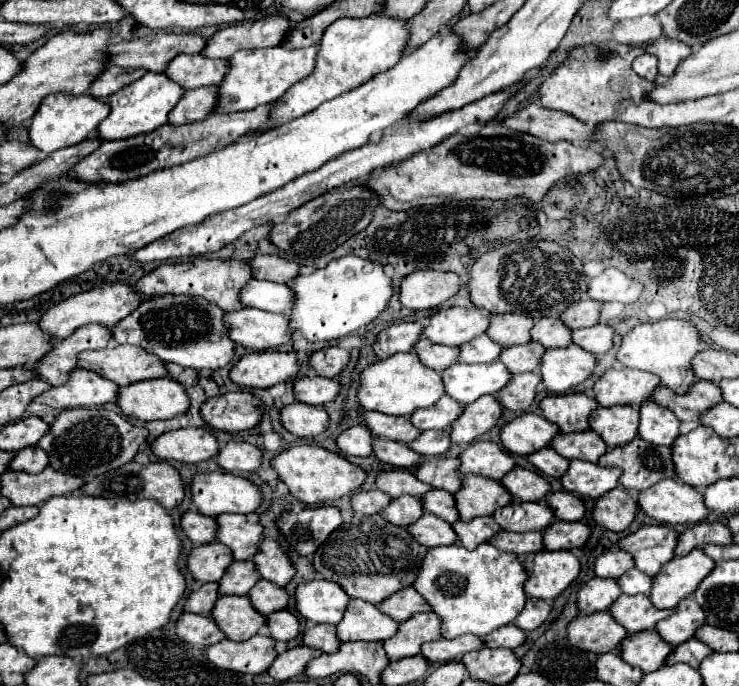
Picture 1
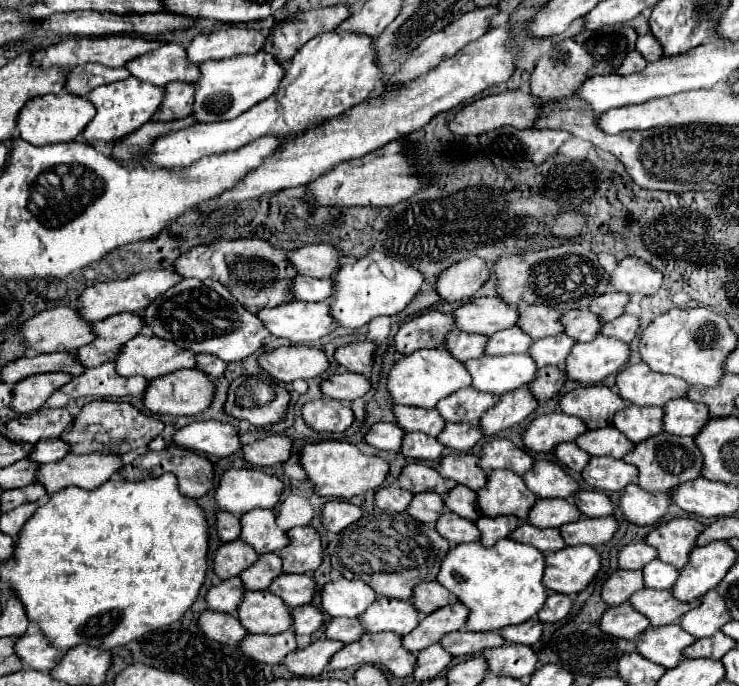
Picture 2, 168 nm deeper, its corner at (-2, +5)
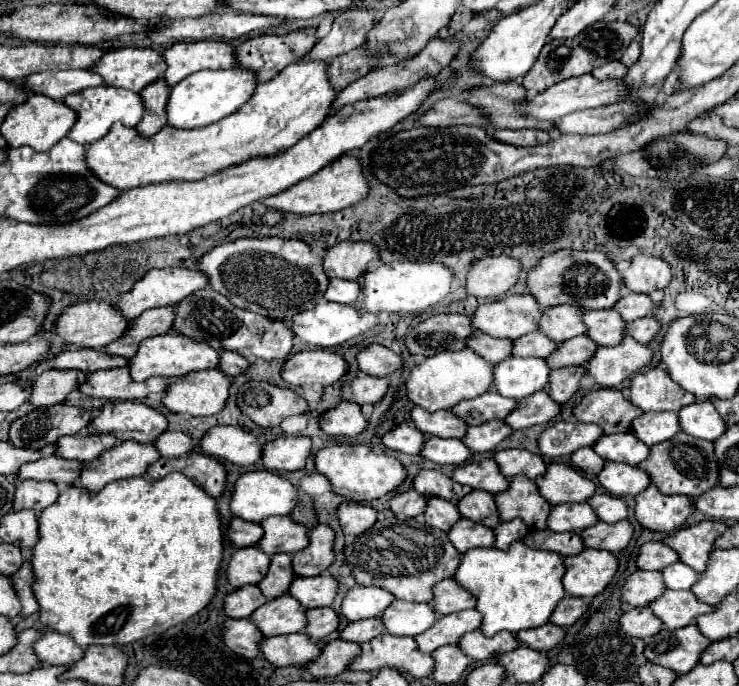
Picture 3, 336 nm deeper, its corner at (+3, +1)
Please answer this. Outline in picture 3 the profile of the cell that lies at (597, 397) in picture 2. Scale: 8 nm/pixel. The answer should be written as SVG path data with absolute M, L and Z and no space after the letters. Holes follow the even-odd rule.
M614 388L594 390L586 394L580 404L574 406L576 420L594 422L604 430L604 434L628 432L632 420L640 414L642 410L632 406L632 402Z

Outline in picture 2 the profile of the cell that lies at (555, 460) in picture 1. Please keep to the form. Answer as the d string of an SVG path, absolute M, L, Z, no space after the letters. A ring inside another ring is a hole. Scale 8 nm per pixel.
M563 442L561 446L557 446L557 450L553 450L553 454L559 464L567 466L573 472L581 472L585 468L585 464L589 462L589 454L583 452L581 448L577 448L575 442Z

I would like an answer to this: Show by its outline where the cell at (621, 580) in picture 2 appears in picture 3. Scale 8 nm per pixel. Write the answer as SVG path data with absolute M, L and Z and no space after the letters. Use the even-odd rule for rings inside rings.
M638 570L622 586L622 602L628 606L646 606L664 594L662 572Z

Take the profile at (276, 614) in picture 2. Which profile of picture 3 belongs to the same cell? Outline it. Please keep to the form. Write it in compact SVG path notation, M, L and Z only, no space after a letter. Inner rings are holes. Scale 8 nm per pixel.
M284 594L282 598L274 598L264 606L260 606L250 616L250 620L260 628L264 636L304 632L306 608L300 606L300 602L290 594Z

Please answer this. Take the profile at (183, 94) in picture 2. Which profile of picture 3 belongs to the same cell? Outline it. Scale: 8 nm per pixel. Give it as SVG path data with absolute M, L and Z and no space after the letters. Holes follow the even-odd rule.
M152 82L140 92L144 102L144 118L136 124L140 136L152 136L166 126L168 94L170 88L166 82Z

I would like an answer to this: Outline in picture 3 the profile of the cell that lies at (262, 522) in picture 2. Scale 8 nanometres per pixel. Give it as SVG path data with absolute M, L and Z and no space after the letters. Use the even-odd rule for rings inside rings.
M270 516L262 522L262 528L264 538L260 540L260 550L266 554L296 554L308 546L308 528L290 516Z

